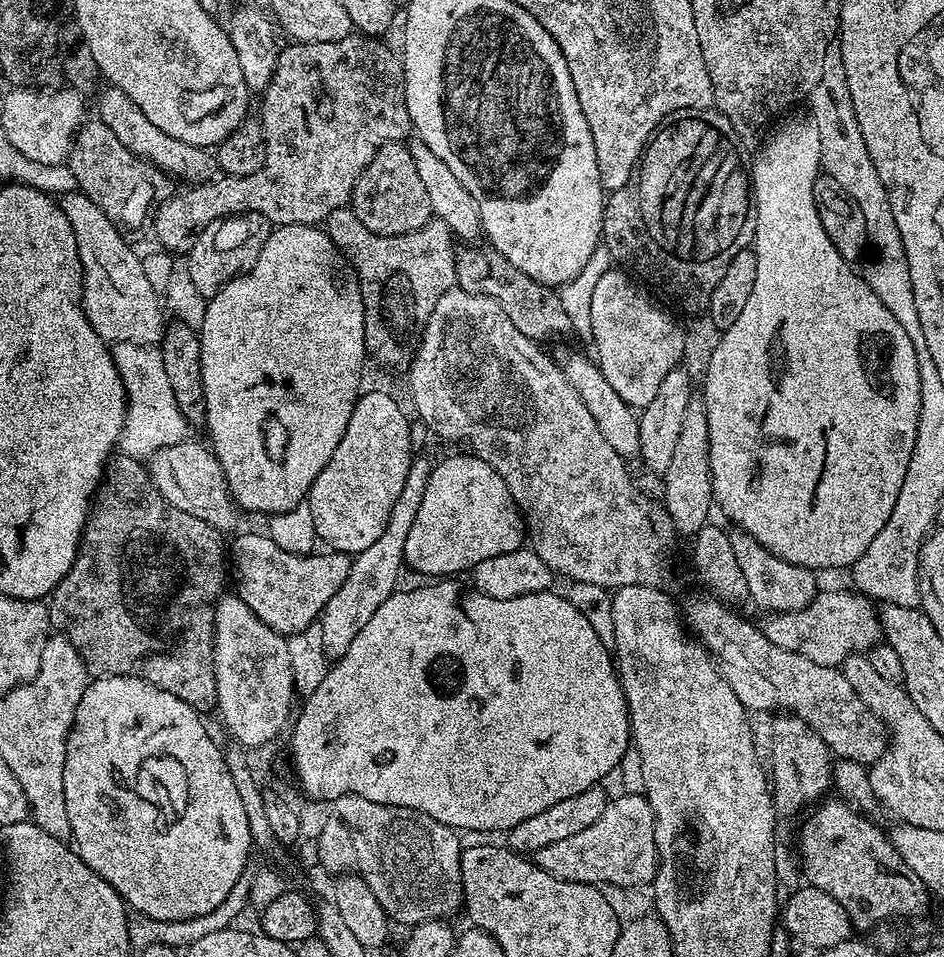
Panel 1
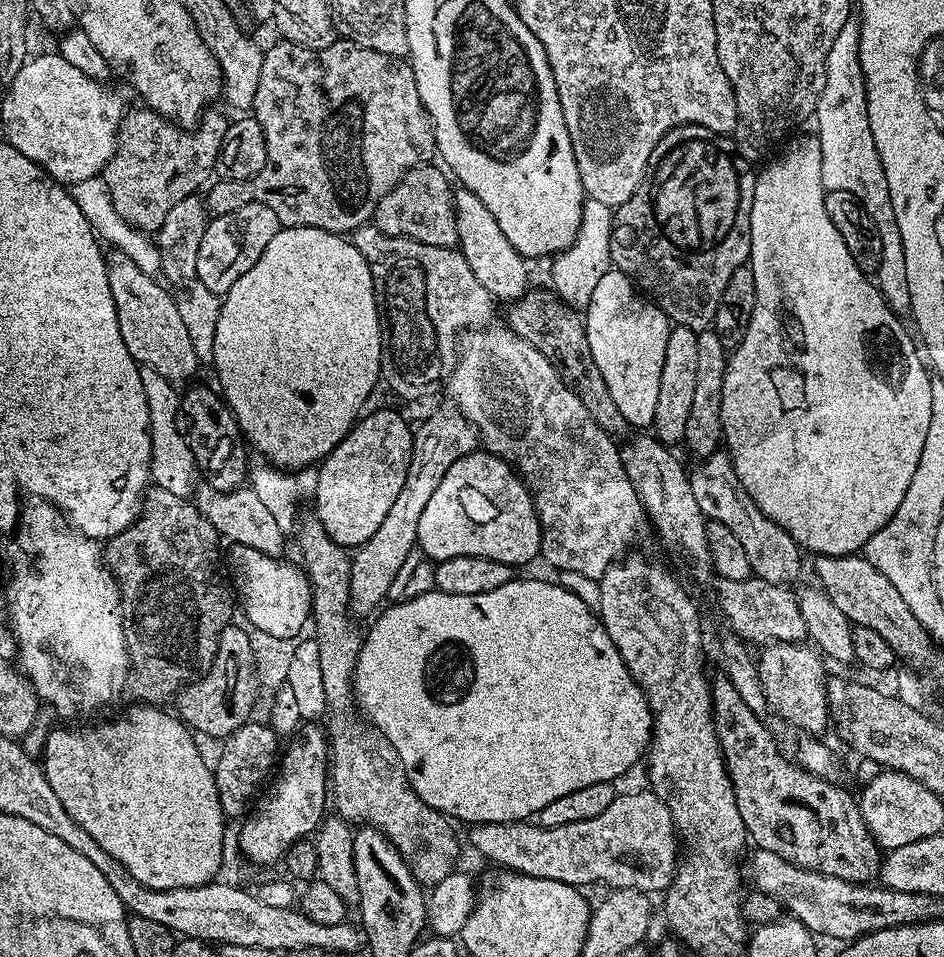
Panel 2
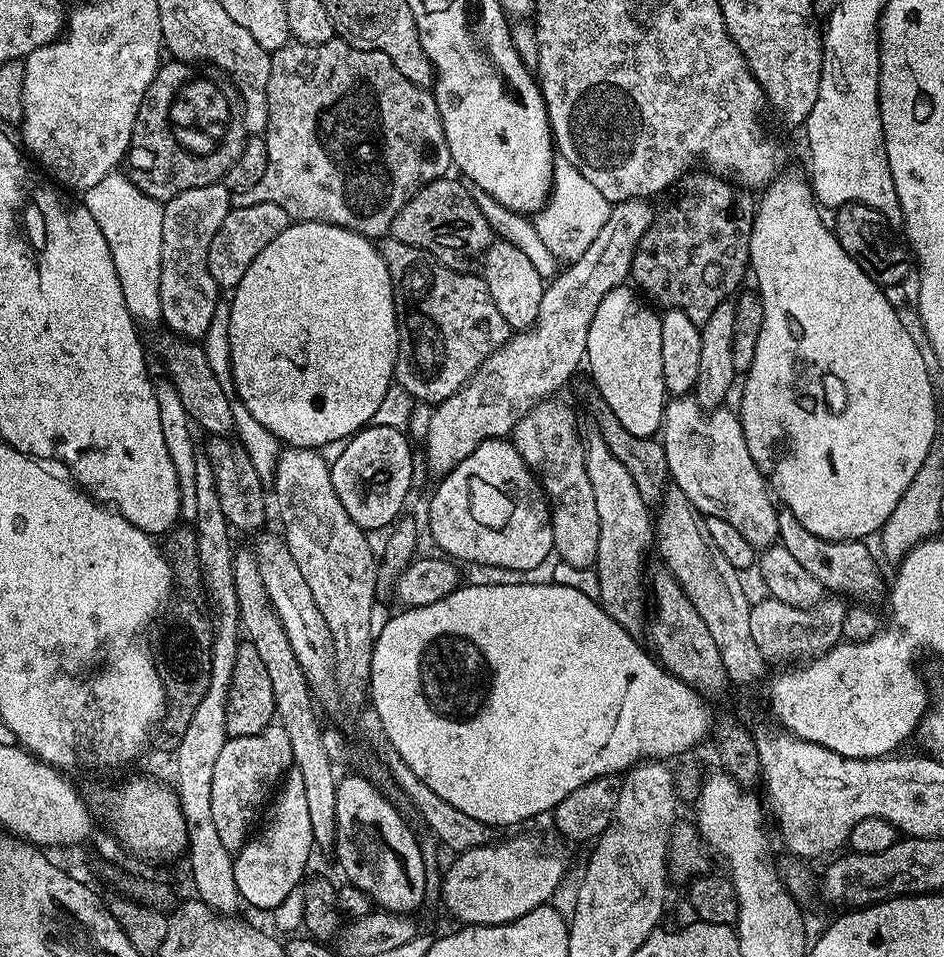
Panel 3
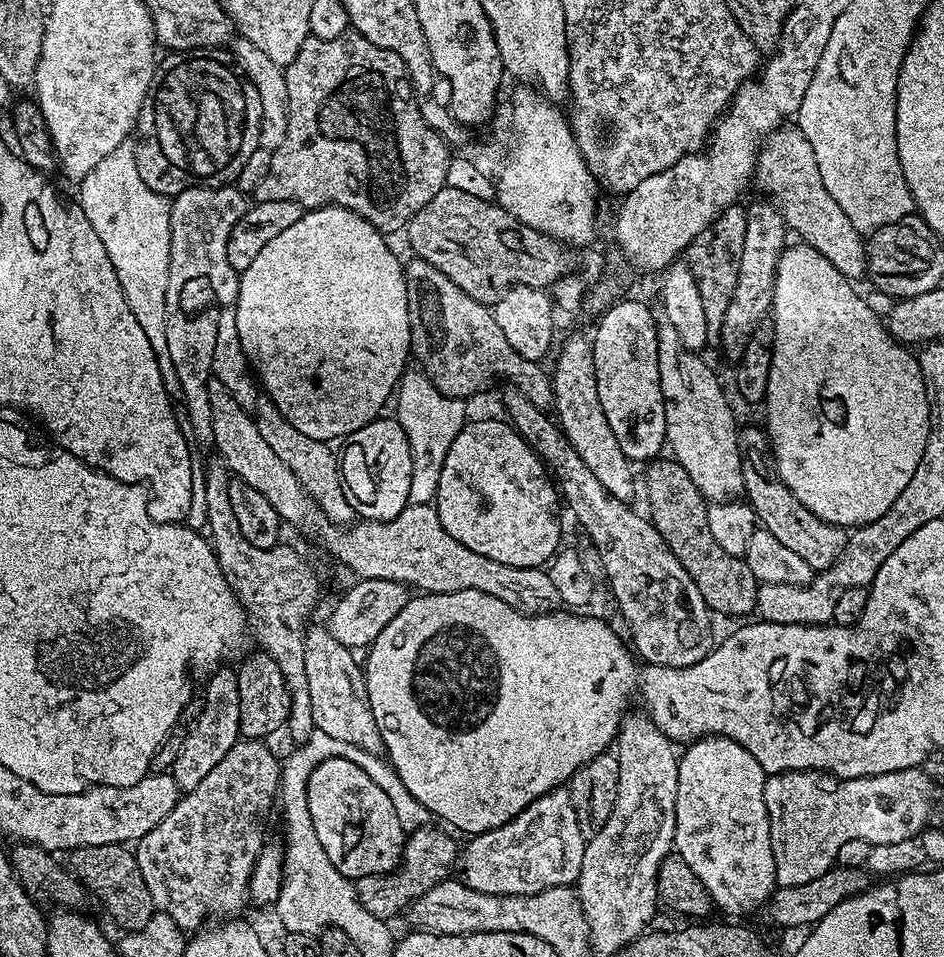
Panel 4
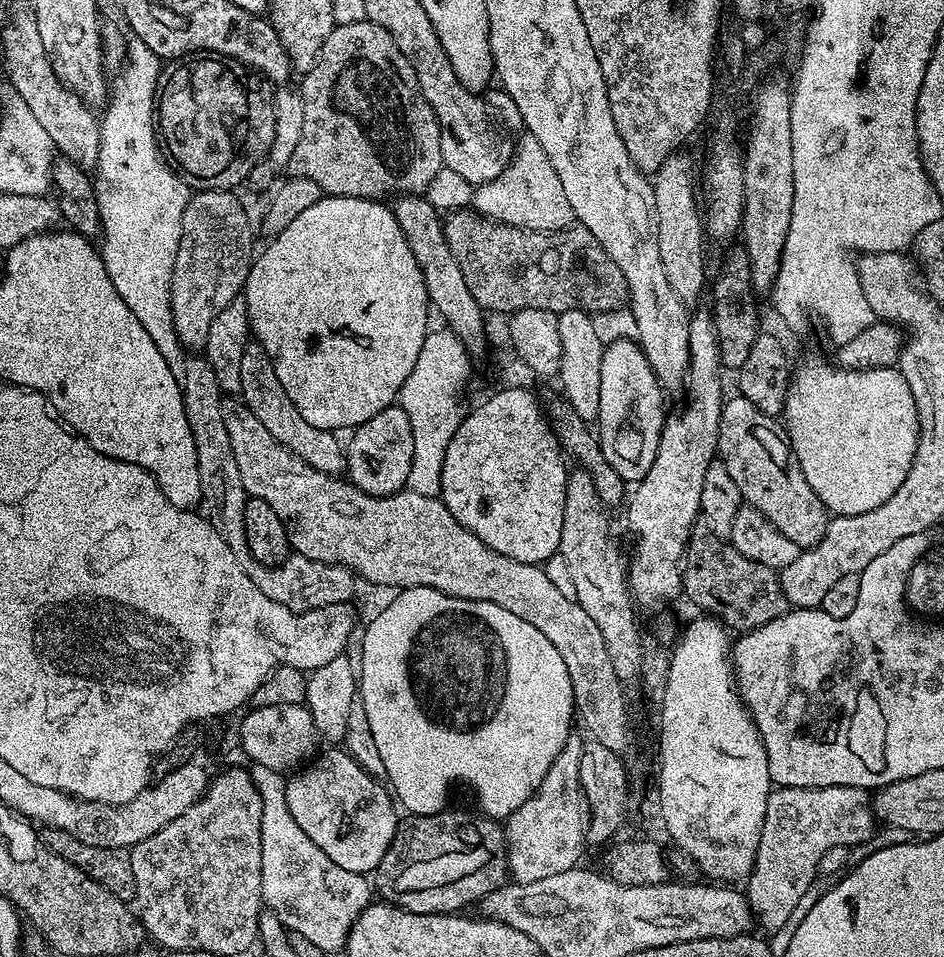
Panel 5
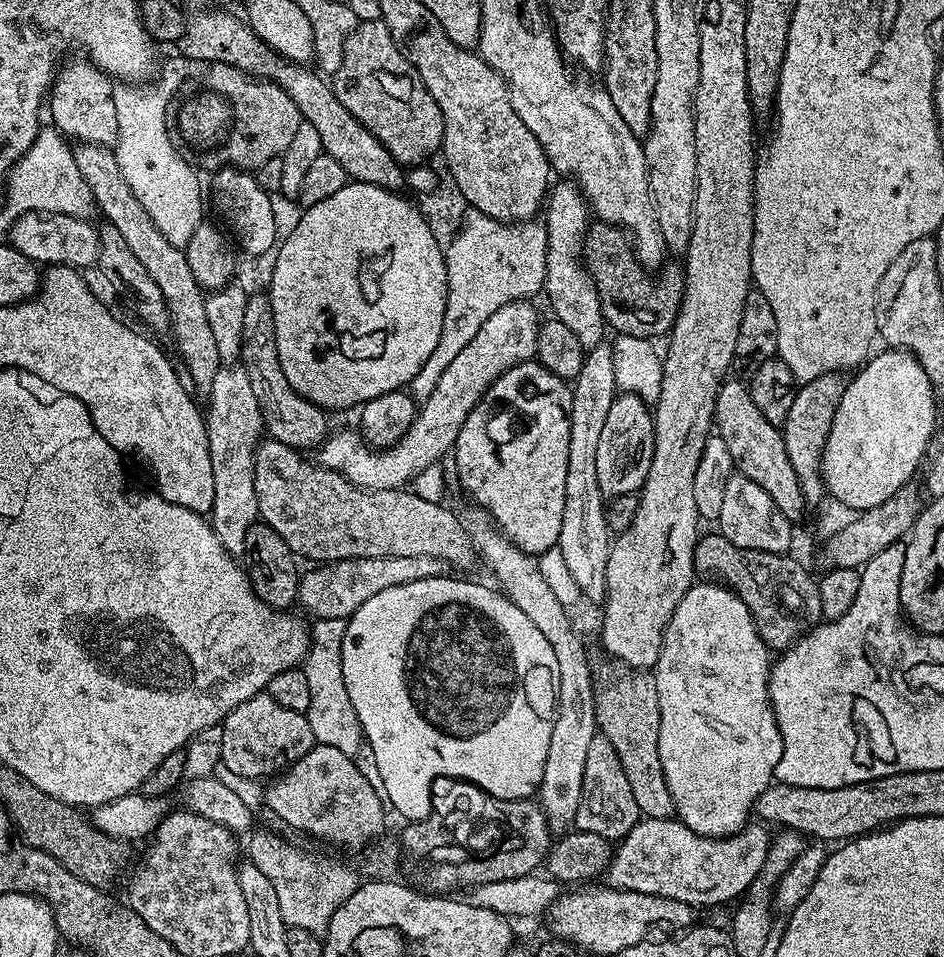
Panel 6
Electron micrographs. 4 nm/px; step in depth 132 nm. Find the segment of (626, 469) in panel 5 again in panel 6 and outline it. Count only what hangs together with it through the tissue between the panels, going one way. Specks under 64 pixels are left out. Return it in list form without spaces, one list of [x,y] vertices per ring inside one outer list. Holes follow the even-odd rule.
[[[631,394],[617,395],[610,406],[610,414],[606,414],[606,422],[602,426],[602,434],[598,441],[598,486],[605,498],[630,496],[639,493],[646,482],[646,474],[650,470],[650,462],[654,454],[654,430],[652,429],[653,413],[649,405],[639,396]]]

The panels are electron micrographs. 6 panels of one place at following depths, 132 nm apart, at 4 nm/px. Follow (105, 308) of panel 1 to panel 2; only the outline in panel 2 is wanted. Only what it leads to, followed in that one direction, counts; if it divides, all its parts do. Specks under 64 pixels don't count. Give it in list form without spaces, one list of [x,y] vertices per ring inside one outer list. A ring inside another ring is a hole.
[[[112,250],[107,253],[110,294],[114,294],[114,306],[118,310],[118,330],[126,342],[126,350],[136,363],[152,367],[173,382],[191,381],[196,368],[201,367],[198,354],[190,342],[190,334],[182,323],[182,314],[178,314],[176,296],[168,293],[163,283],[156,276],[148,276],[126,254]]]

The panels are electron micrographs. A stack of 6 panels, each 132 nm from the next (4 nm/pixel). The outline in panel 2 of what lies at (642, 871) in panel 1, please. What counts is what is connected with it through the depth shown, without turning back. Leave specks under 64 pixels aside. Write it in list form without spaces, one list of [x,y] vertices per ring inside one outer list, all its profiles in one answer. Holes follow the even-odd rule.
[[[651,790],[645,792],[624,792],[621,791],[614,798],[614,802],[610,802],[610,806],[606,806],[606,810],[602,810],[602,814],[598,814],[598,818],[586,818],[586,822],[569,822],[566,826],[550,826],[543,828],[538,822],[529,822],[526,820],[515,820],[514,822],[490,822],[489,824],[478,824],[471,829],[472,832],[468,836],[468,840],[485,856],[488,860],[493,860],[493,865],[499,866],[501,869],[510,872],[520,872],[524,876],[533,876],[534,878],[550,878],[551,880],[561,880],[567,884],[575,884],[577,886],[585,886],[584,884],[605,884],[605,889],[615,890],[617,888],[633,888],[645,894],[663,894],[668,891],[672,884],[672,880],[676,877],[676,865],[678,863],[678,852],[676,856],[676,844],[678,845],[678,833],[676,831],[676,823],[670,814],[670,810],[666,806],[666,802],[662,802],[662,798],[658,798],[658,794]]]

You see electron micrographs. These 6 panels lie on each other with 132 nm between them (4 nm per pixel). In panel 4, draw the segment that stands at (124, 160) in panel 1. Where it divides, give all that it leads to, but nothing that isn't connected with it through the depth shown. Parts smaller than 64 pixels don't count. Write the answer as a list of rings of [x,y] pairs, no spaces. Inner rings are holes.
[[[223,47],[218,48],[195,48],[189,52],[169,51],[168,56],[159,61],[156,66],[156,73],[152,79],[152,86],[148,90],[148,96],[144,100],[144,105],[140,111],[140,117],[136,120],[134,129],[134,147],[136,150],[136,161],[138,162],[138,174],[142,174],[142,182],[150,186],[158,194],[169,198],[176,197],[187,188],[204,185],[214,187],[216,185],[227,185],[235,181],[237,174],[246,166],[246,158],[254,154],[254,150],[260,147],[260,123],[262,122],[262,102],[258,98],[258,90],[246,79],[240,70],[240,65],[236,63],[231,51]]]

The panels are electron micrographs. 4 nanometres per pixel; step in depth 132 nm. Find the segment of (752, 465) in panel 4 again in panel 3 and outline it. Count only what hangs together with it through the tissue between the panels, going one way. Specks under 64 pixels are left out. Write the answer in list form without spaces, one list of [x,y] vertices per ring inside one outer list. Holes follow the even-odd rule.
[[[787,510],[778,511],[778,540],[784,545],[790,554],[818,582],[823,584],[825,589],[834,591],[836,594],[843,594],[848,598],[855,598],[860,602],[871,601],[871,596],[876,596],[880,592],[880,572],[876,569],[876,560],[872,557],[872,552],[867,548],[863,539],[858,540],[827,540],[818,534],[812,534],[794,518],[794,514]]]

